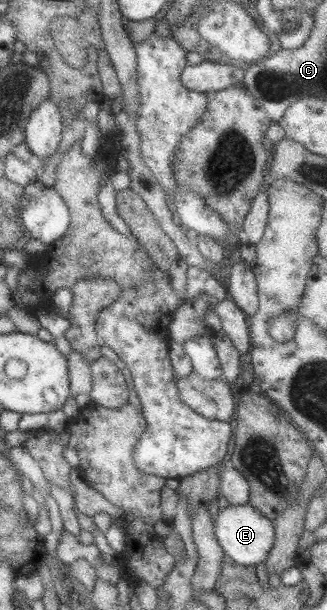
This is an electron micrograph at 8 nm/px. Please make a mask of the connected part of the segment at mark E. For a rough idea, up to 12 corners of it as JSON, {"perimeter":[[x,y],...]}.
{"perimeter":[[248,503],[217,514],[214,536],[241,566],[263,561],[272,521]]}

